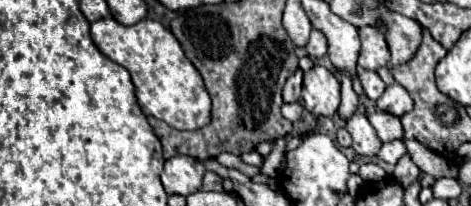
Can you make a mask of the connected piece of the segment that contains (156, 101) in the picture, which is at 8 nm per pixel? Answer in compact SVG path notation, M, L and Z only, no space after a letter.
M112 16L90 24L94 44L110 60L124 66L136 88L138 106L146 116L166 120L176 130L196 130L210 122L210 96L202 76L184 56L178 40L156 20L140 20L134 26L122 26Z

